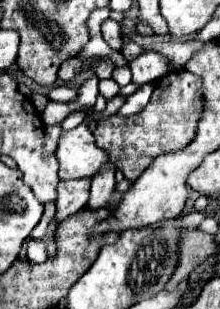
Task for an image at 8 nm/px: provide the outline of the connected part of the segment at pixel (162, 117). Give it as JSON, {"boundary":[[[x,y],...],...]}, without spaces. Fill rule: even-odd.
{"boundary":[[[188,70],[170,72],[158,80],[152,100],[148,106],[134,116],[112,116],[98,124],[94,130],[96,146],[102,148],[110,162],[124,172],[128,180],[140,178],[140,174],[152,164],[160,154],[182,150],[188,146],[196,134],[196,124],[202,110],[202,80]]]}

